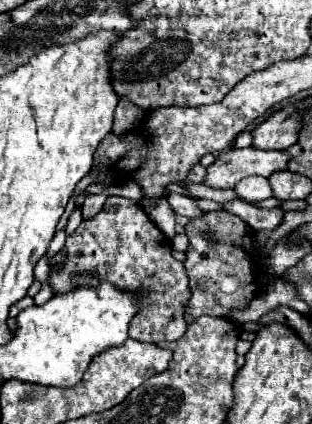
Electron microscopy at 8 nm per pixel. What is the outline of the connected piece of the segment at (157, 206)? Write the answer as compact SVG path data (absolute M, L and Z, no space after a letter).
M161 197L161 199L145 199L141 205L143 205L145 213L149 215L149 219L151 219L169 239L173 239L173 237L175 237L175 213L173 213L173 209L169 207L167 199L165 199L165 197Z

